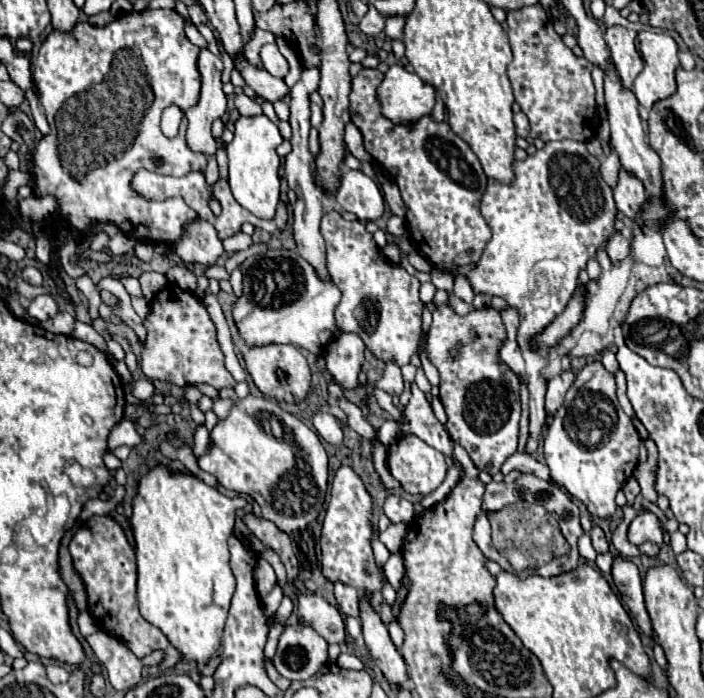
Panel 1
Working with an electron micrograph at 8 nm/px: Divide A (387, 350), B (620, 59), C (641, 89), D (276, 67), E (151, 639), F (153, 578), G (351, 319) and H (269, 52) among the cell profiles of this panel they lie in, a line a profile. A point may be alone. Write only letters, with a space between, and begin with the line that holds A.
A G
B
C
D H
E
F

